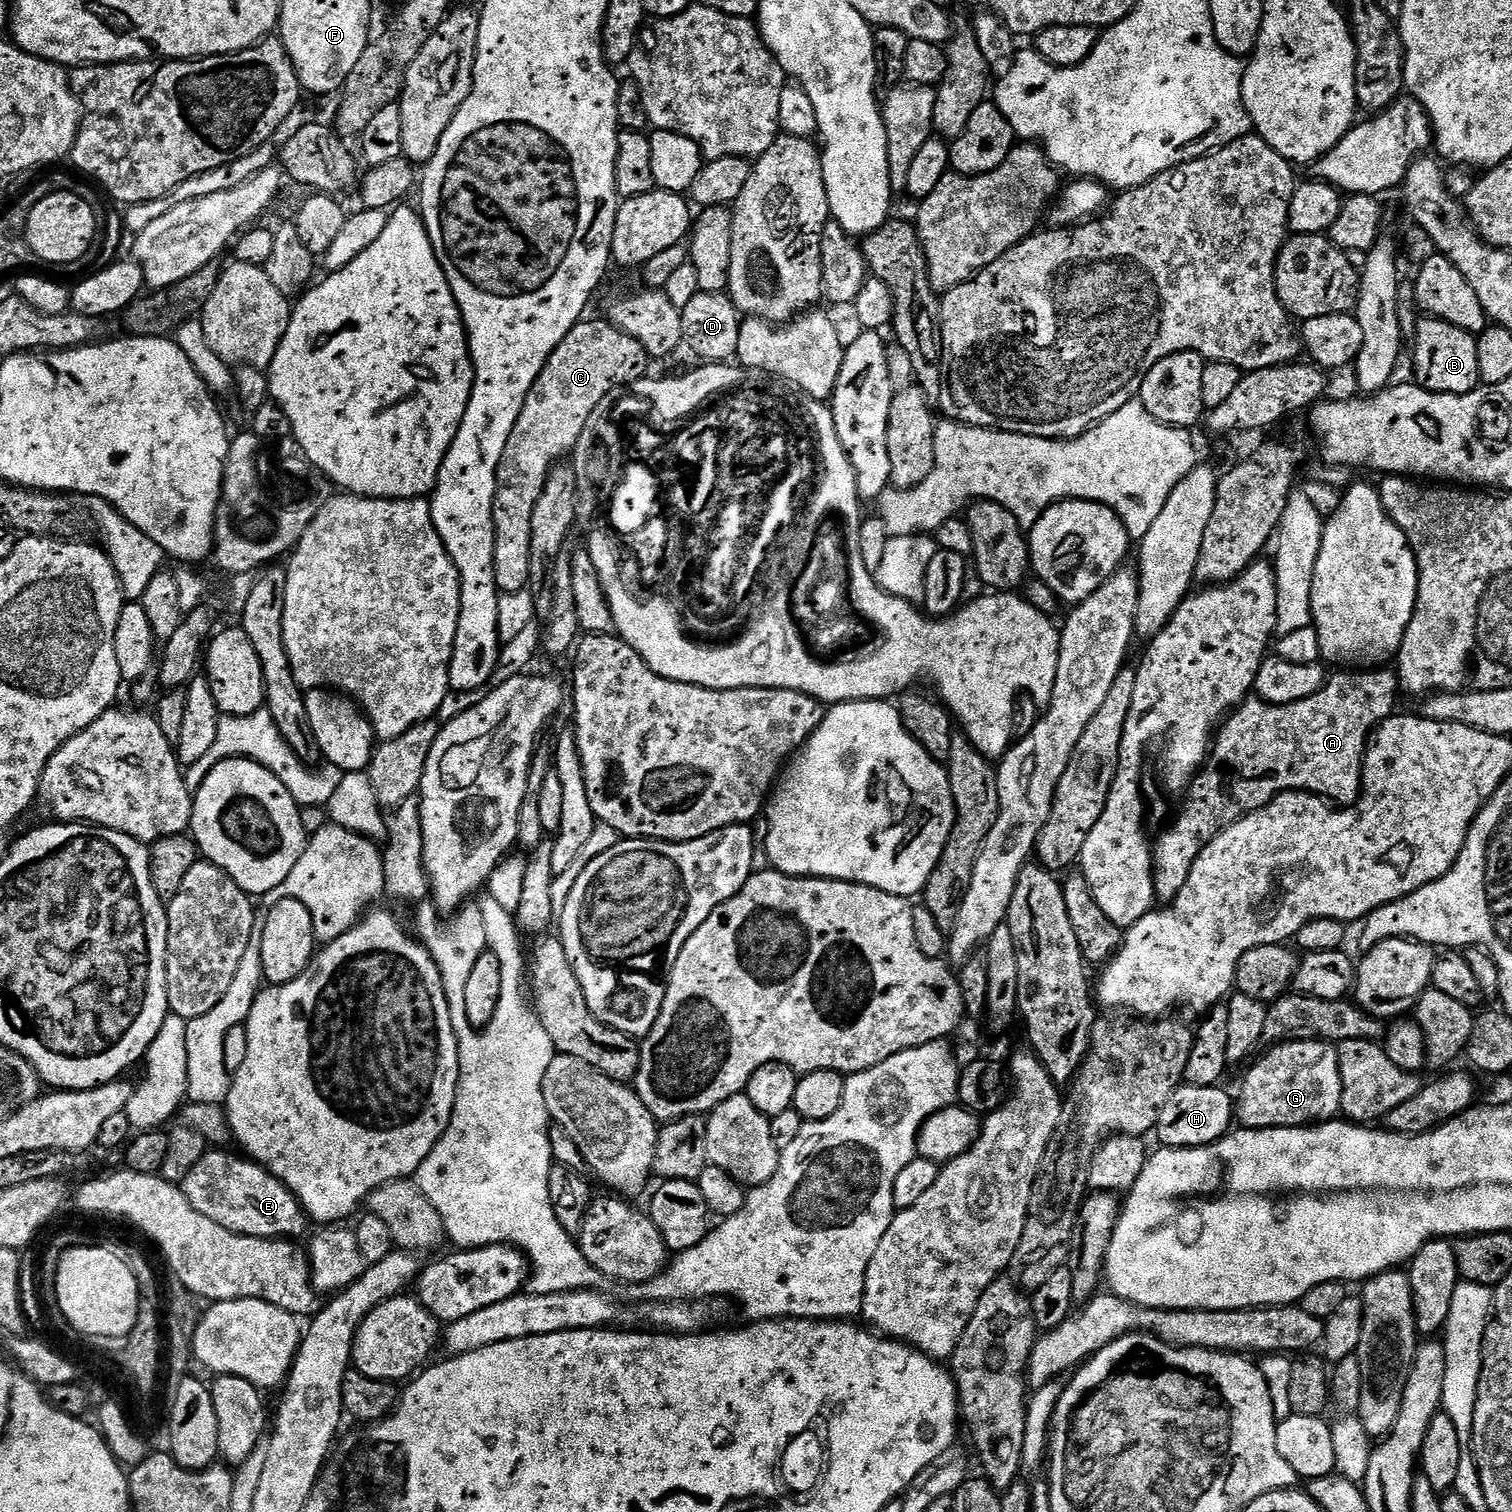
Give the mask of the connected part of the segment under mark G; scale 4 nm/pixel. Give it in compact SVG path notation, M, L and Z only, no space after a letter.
M1286 1040L1283 1044L1277 1044L1269 1047L1267 1050L1269 1052L1245 1074L1244 1085L1240 1088L1240 1096L1238 1092L1238 1103L1234 1108L1234 1116L1238 1121L1240 1128L1303 1128L1305 1126L1337 1119L1337 1117L1341 1115L1343 1109L1342 1094L1344 1093L1344 1087L1342 1086L1340 1053L1337 1045L1326 1040Z

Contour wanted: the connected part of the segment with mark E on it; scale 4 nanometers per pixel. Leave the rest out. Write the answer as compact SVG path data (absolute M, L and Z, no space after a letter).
M210 1150L194 1166L194 1170L187 1173L182 1181L182 1191L189 1202L202 1214L214 1222L229 1228L231 1232L238 1232L243 1236L261 1236L267 1240L277 1238L300 1238L310 1225L310 1217L304 1210L295 1193L291 1191L276 1176L273 1176L267 1168L263 1168L251 1158L243 1155L231 1156L228 1150Z

